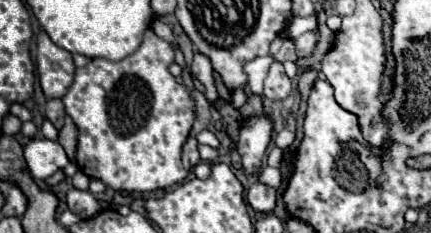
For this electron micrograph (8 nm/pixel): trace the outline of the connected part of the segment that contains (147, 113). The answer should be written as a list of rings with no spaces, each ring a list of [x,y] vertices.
[[[147,29],[143,41],[135,53],[121,61],[91,59],[85,67],[75,71],[75,79],[69,91],[63,95],[65,111],[79,129],[77,165],[95,179],[101,179],[115,191],[155,191],[181,183],[187,177],[187,169],[181,165],[181,147],[191,131],[195,109],[189,91],[175,81],[167,65],[173,61],[173,49],[167,41],[157,37],[153,29]]]

